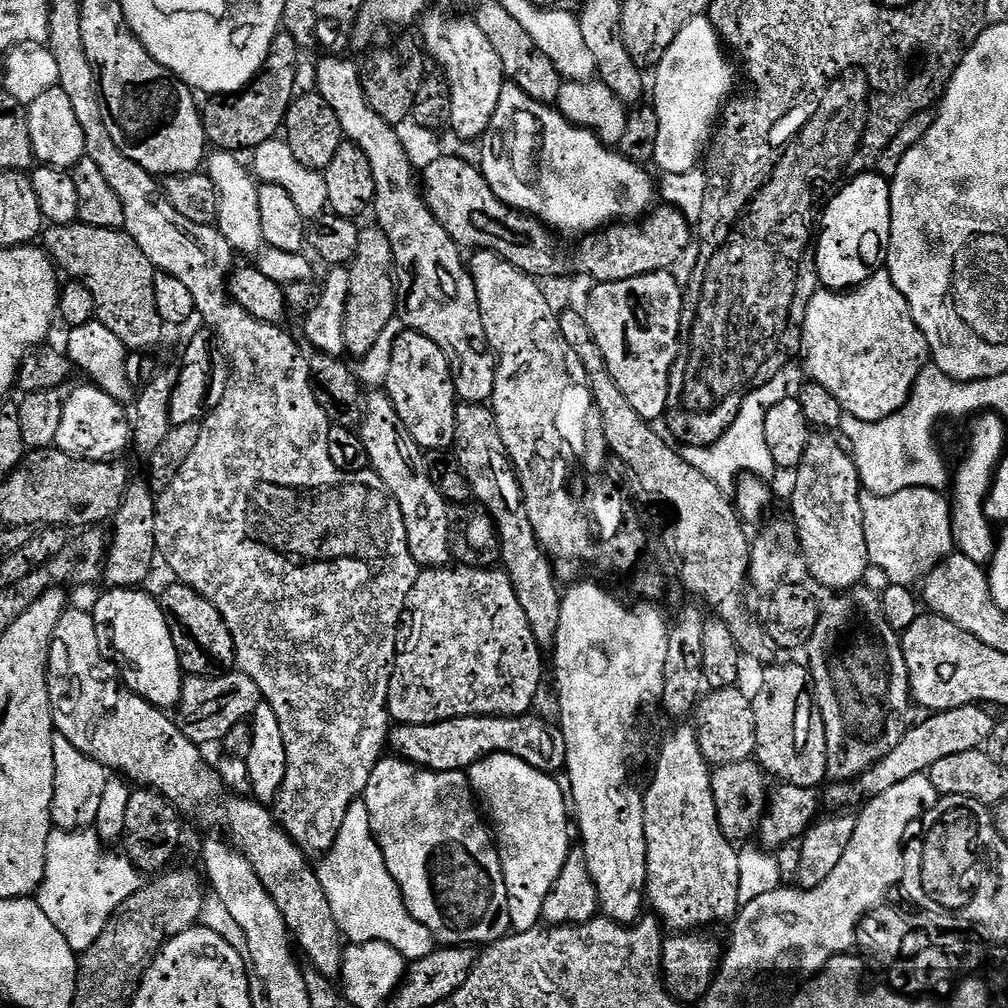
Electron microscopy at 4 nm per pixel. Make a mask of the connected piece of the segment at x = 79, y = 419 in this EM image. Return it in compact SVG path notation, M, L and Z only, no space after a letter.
M96 385L75 387L62 414L62 423L57 432L55 447L74 458L109 461L117 457L131 443L131 425L124 406Z

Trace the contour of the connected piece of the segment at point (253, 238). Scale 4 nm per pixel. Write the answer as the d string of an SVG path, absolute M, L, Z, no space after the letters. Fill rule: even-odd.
M216 150L207 157L206 174L216 187L216 223L221 234L237 253L245 252L248 258L255 257L265 247L262 234L262 218L258 215L258 184L253 173L240 161L234 152Z

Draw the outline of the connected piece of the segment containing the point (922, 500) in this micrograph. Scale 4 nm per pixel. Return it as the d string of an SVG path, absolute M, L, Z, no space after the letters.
M907 488L889 496L864 494L861 504L871 567L881 568L888 584L919 585L937 564L952 555L952 510L943 491Z

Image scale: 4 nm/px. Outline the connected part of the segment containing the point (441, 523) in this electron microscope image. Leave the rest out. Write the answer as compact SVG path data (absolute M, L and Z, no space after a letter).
M372 390L367 393L364 415L358 425L358 431L366 446L371 471L375 472L378 478L382 478L389 494L395 498L402 510L402 522L406 522L406 542L410 546L410 554L414 558L414 562L419 564L421 569L445 567L454 556L454 537L452 538L452 532L448 529L450 505L447 500L442 498L442 494L438 494L434 482L430 482L424 452L414 442L414 438L410 438L406 426L402 426L402 418L398 418L398 410L394 410L387 391Z

